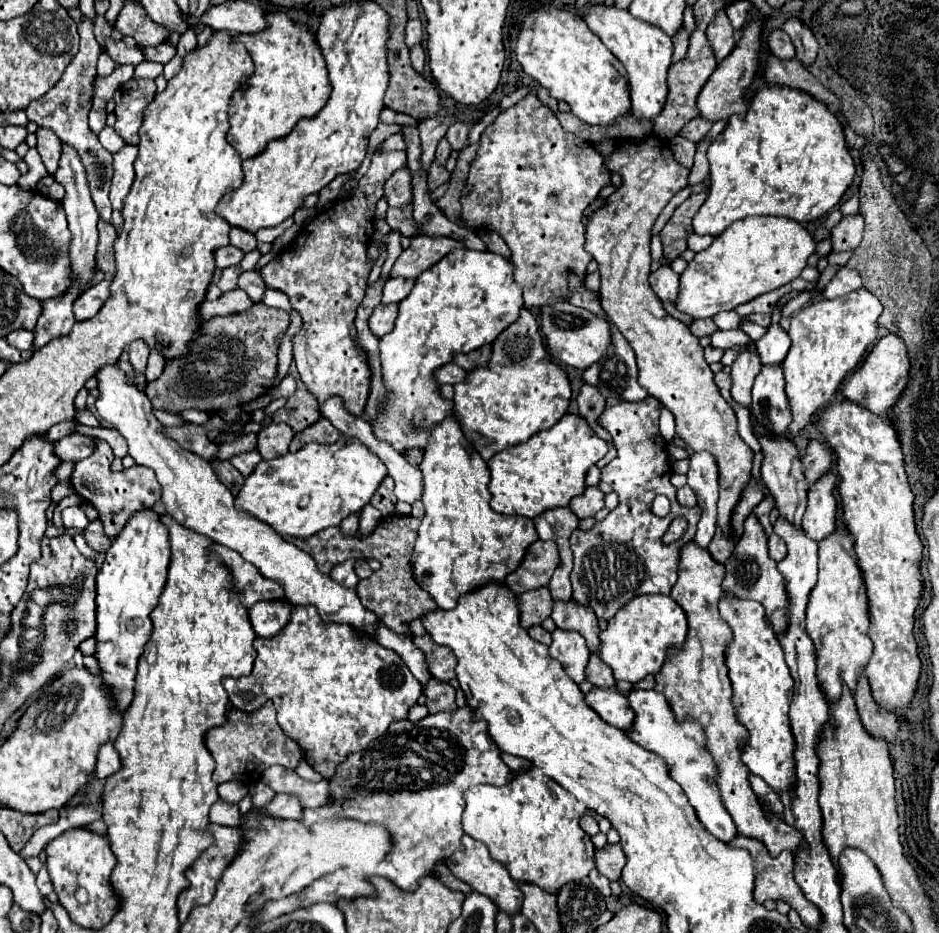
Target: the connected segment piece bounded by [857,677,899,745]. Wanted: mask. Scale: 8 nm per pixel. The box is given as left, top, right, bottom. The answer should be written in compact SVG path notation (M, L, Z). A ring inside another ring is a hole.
M861 677L859 685L857 685L857 711L859 711L865 731L869 731L869 735L873 735L877 739L885 739L889 745L893 745L897 741L897 735L899 735L897 715L877 707L877 703L871 697L871 687L869 687L867 677Z

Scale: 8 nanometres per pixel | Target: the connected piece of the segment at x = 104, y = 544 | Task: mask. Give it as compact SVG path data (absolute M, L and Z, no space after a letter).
M97 519L97 521L91 521L91 523L85 527L83 535L85 535L85 539L87 539L87 545L89 545L91 549L95 549L97 553L105 553L105 551L109 549L109 545L111 545L111 539L103 533L103 525L101 525L99 519Z

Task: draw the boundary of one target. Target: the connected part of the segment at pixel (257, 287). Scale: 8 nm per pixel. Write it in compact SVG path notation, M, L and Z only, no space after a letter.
M245 271L245 273L241 273L237 285L253 299L253 303L261 301L263 291L265 291L265 283L263 283L263 279L261 279L255 271Z

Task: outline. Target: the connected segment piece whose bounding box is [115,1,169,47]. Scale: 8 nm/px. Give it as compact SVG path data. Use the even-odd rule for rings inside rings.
M125 1L115 21L115 29L121 35L131 35L139 47L157 47L169 39L169 31L153 23L141 5L135 5L131 1Z

